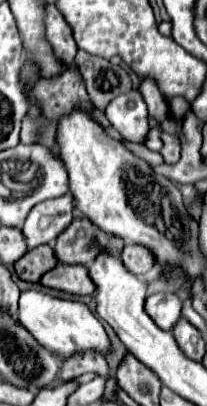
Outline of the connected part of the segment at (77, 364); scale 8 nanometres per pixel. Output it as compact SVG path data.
M88 350L84 354L74 354L74 356L66 358L60 370L60 380L66 382L66 380L78 378L78 376L82 376L86 372L96 372L96 374L106 376L106 378L110 376L108 364L106 364L106 360L104 360L104 356L100 352Z

